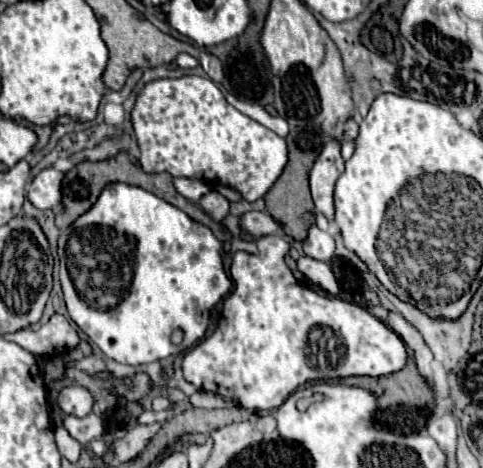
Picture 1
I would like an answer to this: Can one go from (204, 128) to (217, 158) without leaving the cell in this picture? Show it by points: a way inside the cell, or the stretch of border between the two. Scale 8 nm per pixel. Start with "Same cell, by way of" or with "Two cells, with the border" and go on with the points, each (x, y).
Same cell, by way of (209, 138)

